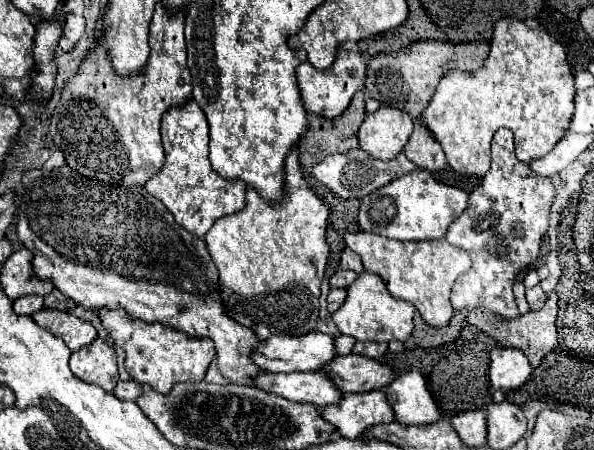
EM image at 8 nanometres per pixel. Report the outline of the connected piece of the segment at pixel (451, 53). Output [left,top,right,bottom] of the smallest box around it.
[366,40,490,118]

